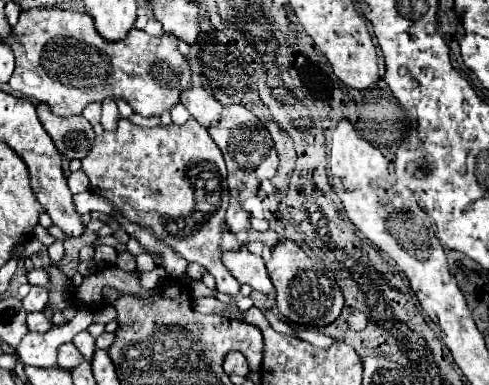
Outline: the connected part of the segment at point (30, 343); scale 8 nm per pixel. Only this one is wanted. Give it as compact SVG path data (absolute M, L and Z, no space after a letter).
M77 309L75 317L65 325L53 325L45 333L29 331L17 353L25 365L33 367L57 367L57 349L61 343L71 341L77 333L85 331L93 321L93 313L87 309Z

